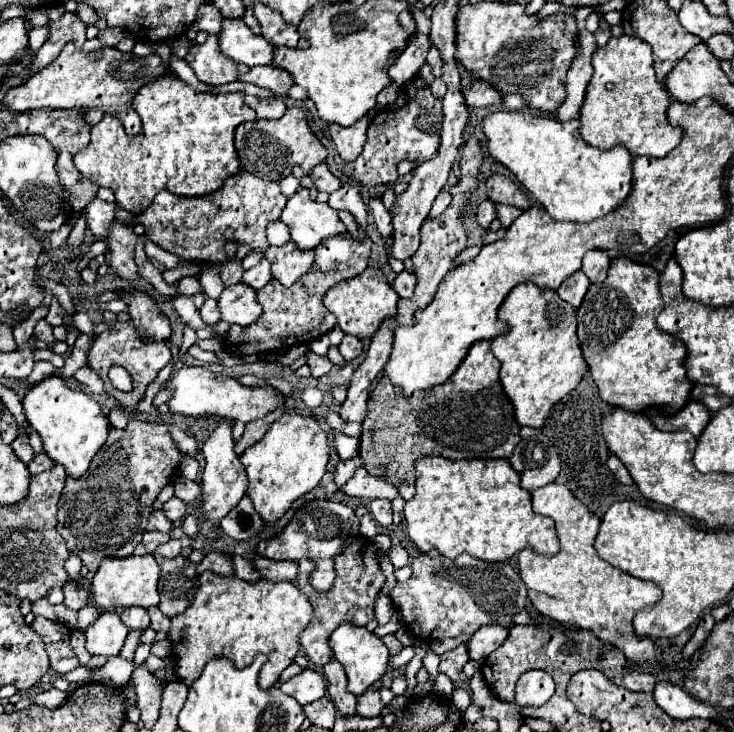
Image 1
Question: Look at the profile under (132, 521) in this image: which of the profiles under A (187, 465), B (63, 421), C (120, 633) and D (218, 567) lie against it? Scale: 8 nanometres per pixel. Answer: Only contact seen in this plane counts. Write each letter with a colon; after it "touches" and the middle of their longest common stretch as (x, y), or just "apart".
A: touches (178, 465)
B: touches (92, 459)
C: apart
D: apart

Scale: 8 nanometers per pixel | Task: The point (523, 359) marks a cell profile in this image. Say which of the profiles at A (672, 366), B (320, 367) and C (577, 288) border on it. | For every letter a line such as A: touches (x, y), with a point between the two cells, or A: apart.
A: touches (578, 341)
B: apart
C: touches (565, 300)

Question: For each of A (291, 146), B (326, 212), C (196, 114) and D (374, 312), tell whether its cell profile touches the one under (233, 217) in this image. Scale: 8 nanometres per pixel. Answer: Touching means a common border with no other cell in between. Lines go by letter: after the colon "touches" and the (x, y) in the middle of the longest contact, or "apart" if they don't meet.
A: touches (258, 176)
B: touches (282, 210)
C: touches (186, 197)
D: apart

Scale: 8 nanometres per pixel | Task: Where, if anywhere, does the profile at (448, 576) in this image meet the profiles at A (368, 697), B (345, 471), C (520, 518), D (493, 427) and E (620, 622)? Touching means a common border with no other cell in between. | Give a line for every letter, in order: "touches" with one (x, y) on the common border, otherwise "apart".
A: apart
B: apart
C: touches (461, 554)
D: apart
E: touches (525, 586)

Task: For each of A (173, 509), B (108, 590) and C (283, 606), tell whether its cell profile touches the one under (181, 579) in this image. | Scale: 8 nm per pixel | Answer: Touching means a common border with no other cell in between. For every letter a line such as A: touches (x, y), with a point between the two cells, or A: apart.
A: apart
B: touches (158, 579)
C: touches (190, 601)

